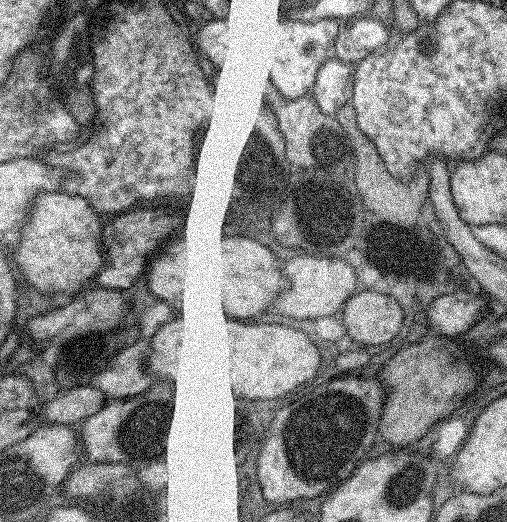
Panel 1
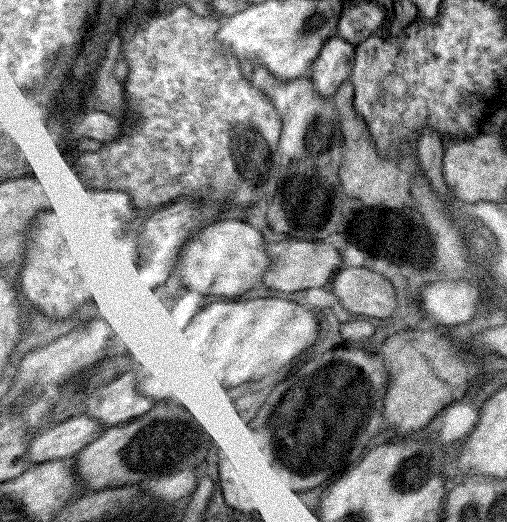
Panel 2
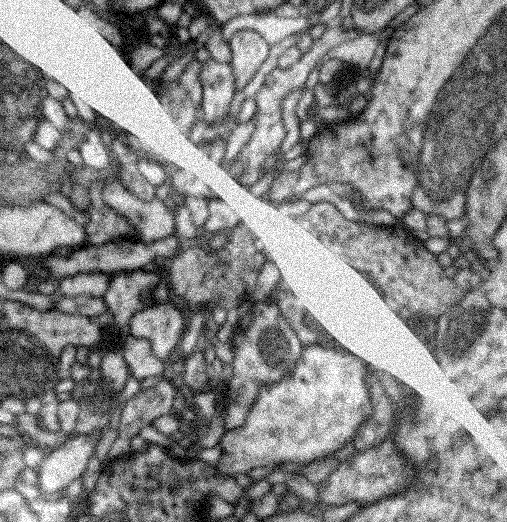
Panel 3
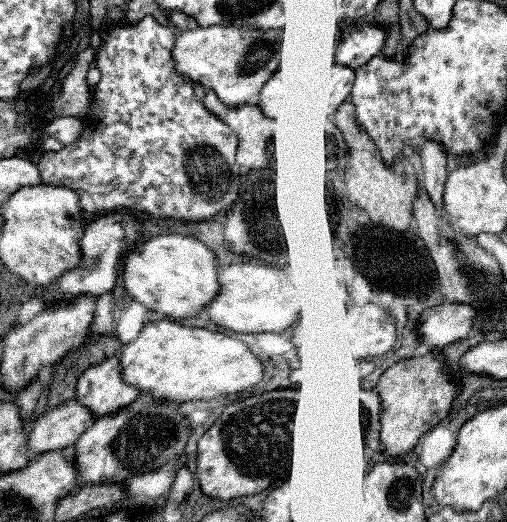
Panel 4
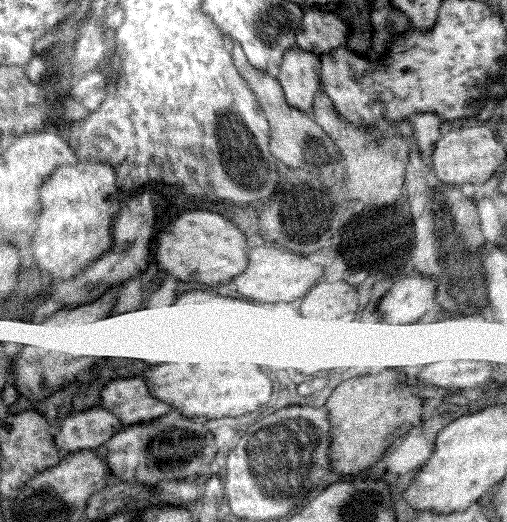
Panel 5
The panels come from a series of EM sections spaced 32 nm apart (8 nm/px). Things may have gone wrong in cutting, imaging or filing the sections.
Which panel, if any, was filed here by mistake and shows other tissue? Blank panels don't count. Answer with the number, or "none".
3

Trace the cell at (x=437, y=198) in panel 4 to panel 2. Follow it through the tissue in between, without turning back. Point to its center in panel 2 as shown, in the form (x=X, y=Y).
(x=430, y=158)

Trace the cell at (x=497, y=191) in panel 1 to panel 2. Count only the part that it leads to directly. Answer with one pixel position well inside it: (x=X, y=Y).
(x=479, y=168)

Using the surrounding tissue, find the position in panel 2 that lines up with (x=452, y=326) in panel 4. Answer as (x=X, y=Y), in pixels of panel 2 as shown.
(x=453, y=309)

